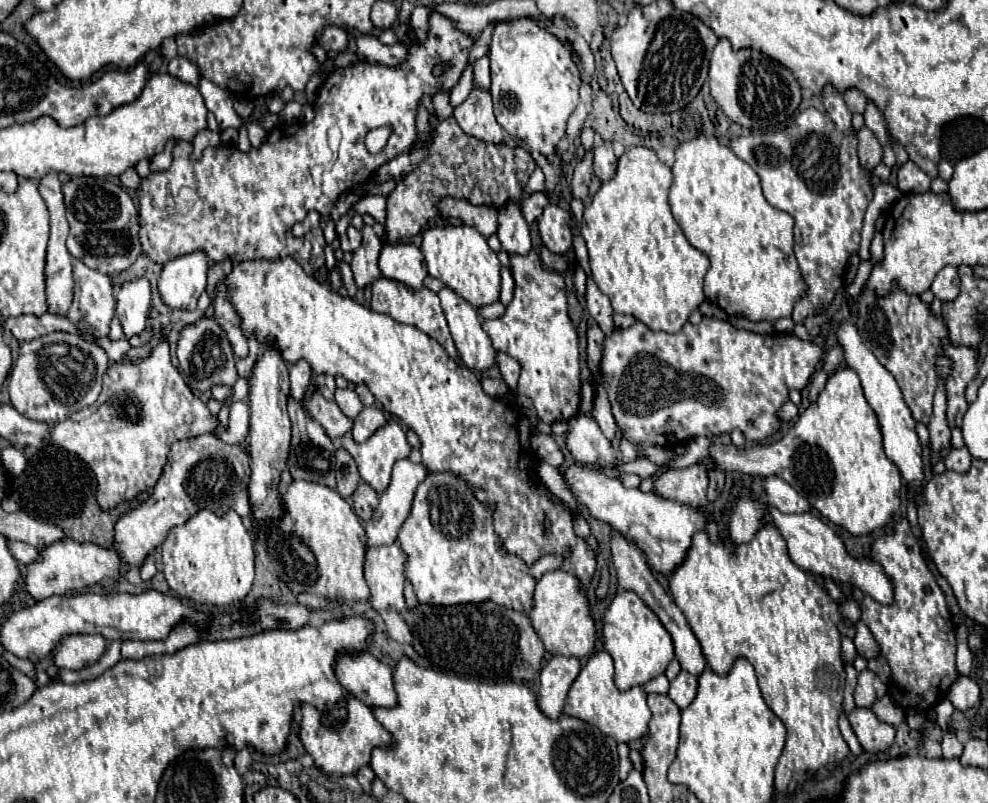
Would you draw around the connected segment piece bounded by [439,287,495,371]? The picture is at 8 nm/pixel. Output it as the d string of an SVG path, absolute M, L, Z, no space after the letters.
M443 287L439 291L439 299L445 311L459 359L469 369L475 369L475 371L483 371L495 365L495 349L491 345L489 335L481 329L477 311L449 287Z

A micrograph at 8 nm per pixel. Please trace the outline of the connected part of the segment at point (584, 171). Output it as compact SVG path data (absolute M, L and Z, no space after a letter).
M587 151L585 159L579 161L577 167L575 167L575 175L573 175L573 181L571 181L571 197L573 199L585 201L589 197L587 183L591 179L591 173L593 173L593 153Z

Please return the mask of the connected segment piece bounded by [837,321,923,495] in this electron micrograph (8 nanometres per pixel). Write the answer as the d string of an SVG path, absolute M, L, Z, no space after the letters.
M845 321L839 329L837 329L837 339L839 345L845 349L845 363L857 371L865 397L869 401L869 405L873 407L873 411L879 417L881 423L881 433L883 433L883 449L887 453L887 457L901 469L903 479L907 481L909 487L915 487L917 495L921 493L921 481L923 481L923 465L921 465L921 443L919 437L915 433L915 419L911 417L909 407L903 403L903 395L899 391L897 381L893 379L893 375L875 359L875 355L863 345L857 327L853 321Z

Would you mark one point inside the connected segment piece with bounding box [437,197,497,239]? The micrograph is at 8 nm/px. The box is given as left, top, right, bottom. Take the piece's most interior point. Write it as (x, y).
(457, 212)

